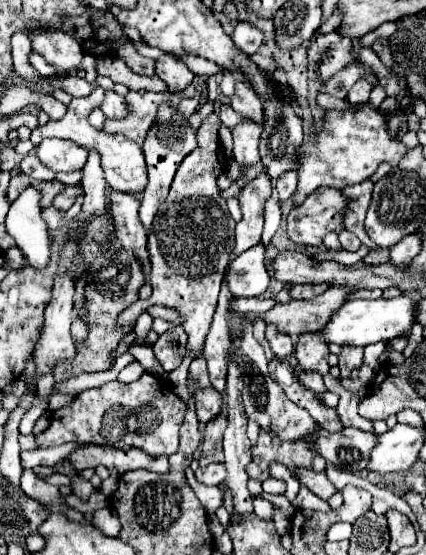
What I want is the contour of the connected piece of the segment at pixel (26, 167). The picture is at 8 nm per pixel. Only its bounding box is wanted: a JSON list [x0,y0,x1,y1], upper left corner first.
[20,152,54,180]

